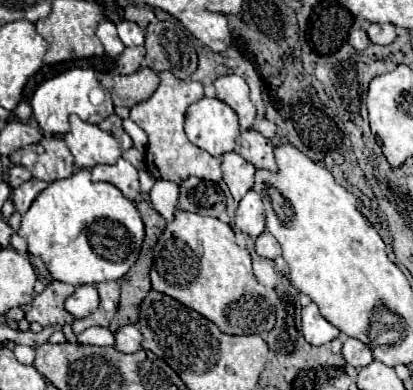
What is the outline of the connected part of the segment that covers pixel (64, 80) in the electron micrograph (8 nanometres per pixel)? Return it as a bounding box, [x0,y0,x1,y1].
[32,67,114,135]

